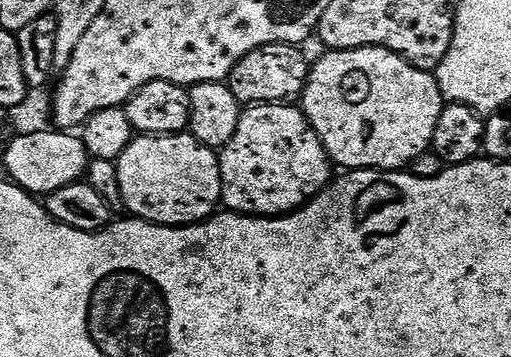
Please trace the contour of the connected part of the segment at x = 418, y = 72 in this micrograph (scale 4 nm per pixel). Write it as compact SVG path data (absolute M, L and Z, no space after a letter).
M349 48L343 52L333 50L313 61L310 77L300 97L300 107L310 119L320 142L335 165L342 170L377 168L402 170L417 156L423 156L431 147L436 134L436 122L444 107L444 97L437 75L425 68L417 68L403 56L387 48Z

